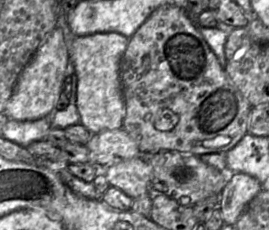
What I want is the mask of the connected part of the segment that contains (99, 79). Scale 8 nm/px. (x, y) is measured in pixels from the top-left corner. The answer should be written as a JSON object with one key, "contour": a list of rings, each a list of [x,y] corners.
{"contour":[[[59,16],[57,27],[63,32],[70,61],[78,78],[77,108],[80,123],[92,134],[122,128],[125,103],[121,85],[121,59],[129,38],[117,32],[75,36],[70,30],[67,16]]]}

